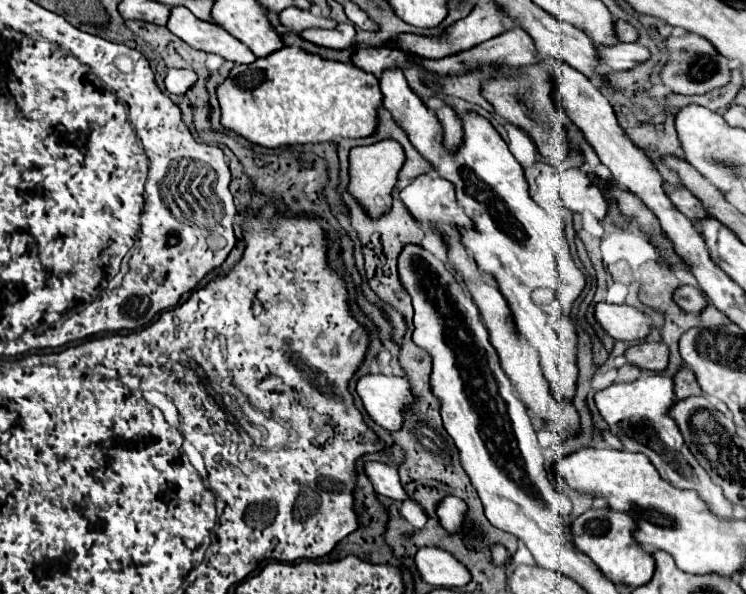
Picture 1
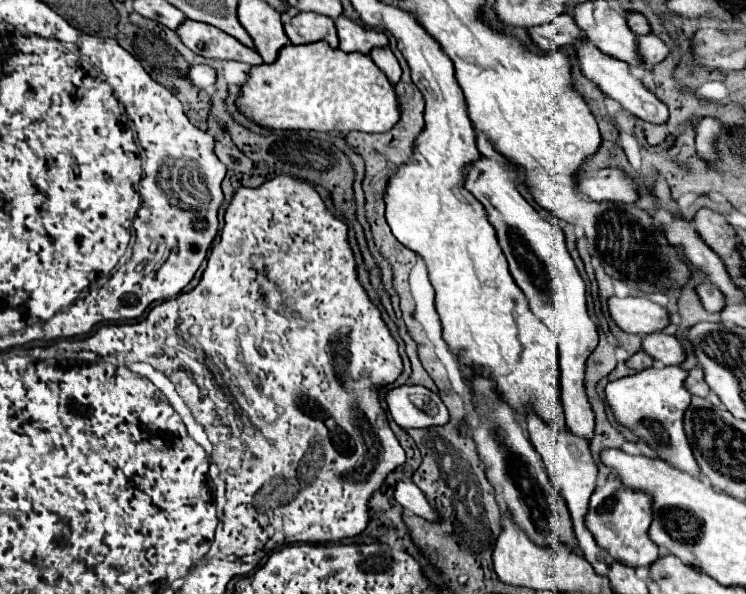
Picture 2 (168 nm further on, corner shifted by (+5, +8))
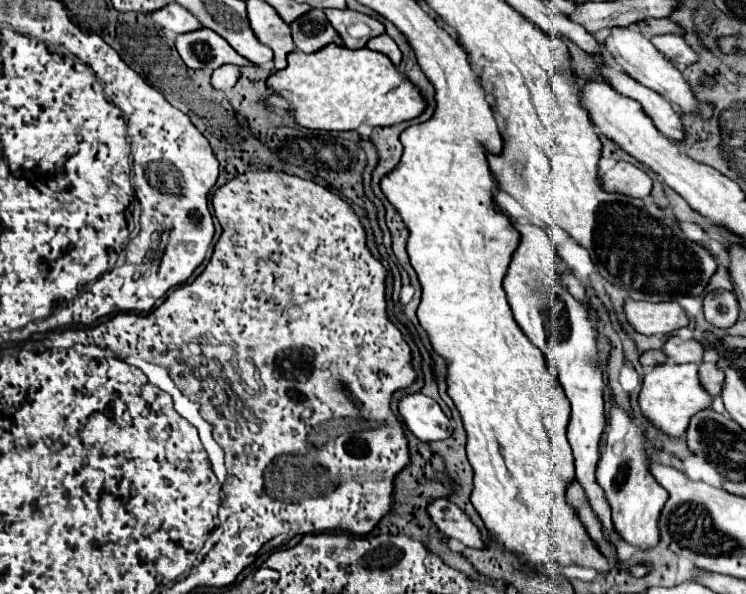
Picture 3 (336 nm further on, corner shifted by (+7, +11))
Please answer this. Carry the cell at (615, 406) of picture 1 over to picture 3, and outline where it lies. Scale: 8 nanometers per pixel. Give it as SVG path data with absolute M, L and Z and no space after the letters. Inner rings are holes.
M663 363L663 365L655 365L653 369L649 369L643 377L643 385L641 385L637 403L643 411L643 415L653 423L653 427L659 429L661 433L669 435L671 439L683 437L685 429L689 425L689 417L693 417L699 409L705 409L711 405L711 397L699 385L697 367L699 367L697 363L685 363L685 365Z

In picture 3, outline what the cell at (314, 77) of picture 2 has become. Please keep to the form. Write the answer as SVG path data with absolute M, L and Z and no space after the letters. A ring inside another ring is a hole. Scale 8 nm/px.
M331 43L315 53L293 51L287 55L287 67L269 75L267 87L291 105L289 113L295 123L307 129L353 131L363 123L387 127L413 119L423 111L423 97L415 93L415 85L391 65L389 57L367 47L355 51Z

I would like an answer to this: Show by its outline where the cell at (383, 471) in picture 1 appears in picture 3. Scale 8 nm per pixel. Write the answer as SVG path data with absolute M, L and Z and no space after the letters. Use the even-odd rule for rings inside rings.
M447 499L429 501L427 515L445 537L455 537L463 541L463 545L467 547L479 547L479 549L483 547L479 529L475 529L475 525L465 517L465 513L451 501Z

